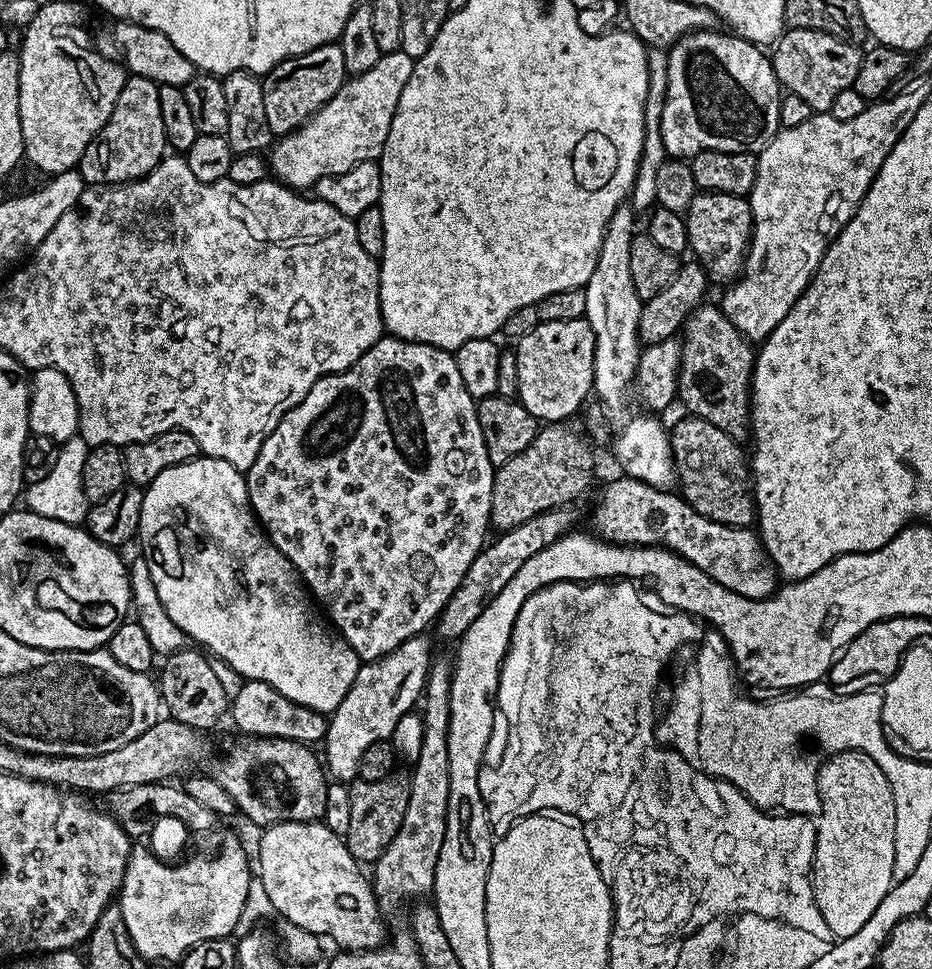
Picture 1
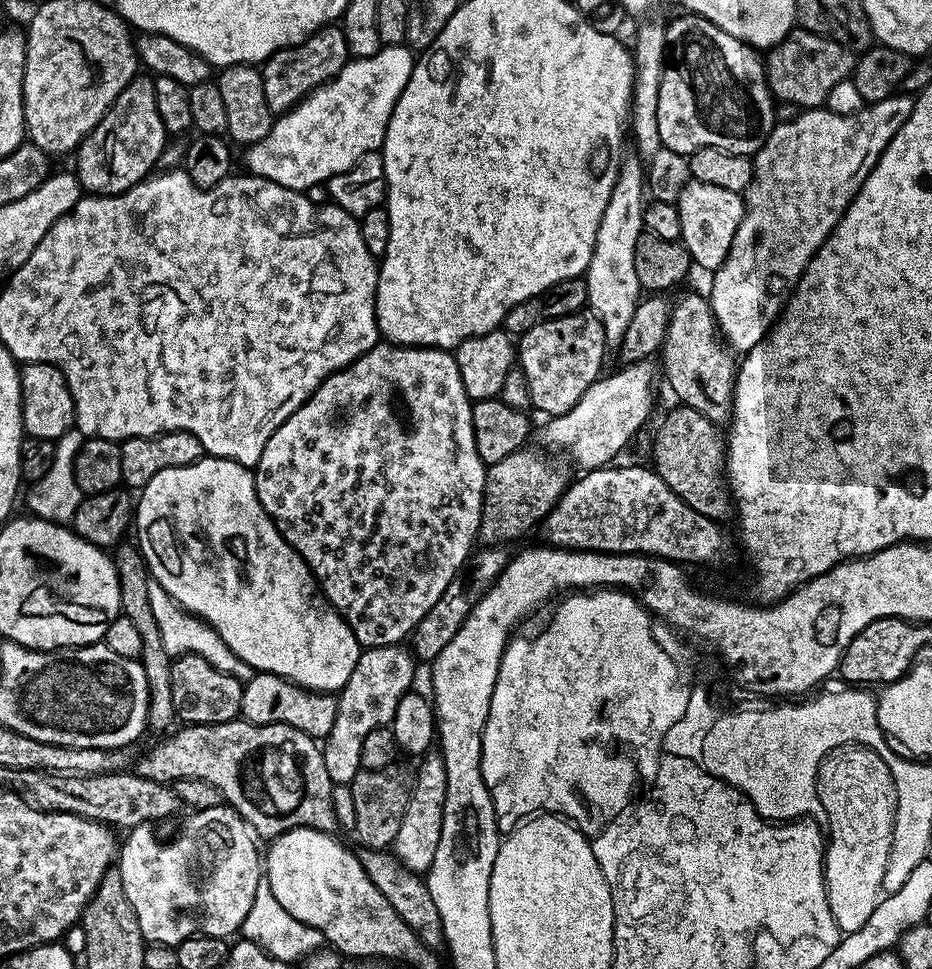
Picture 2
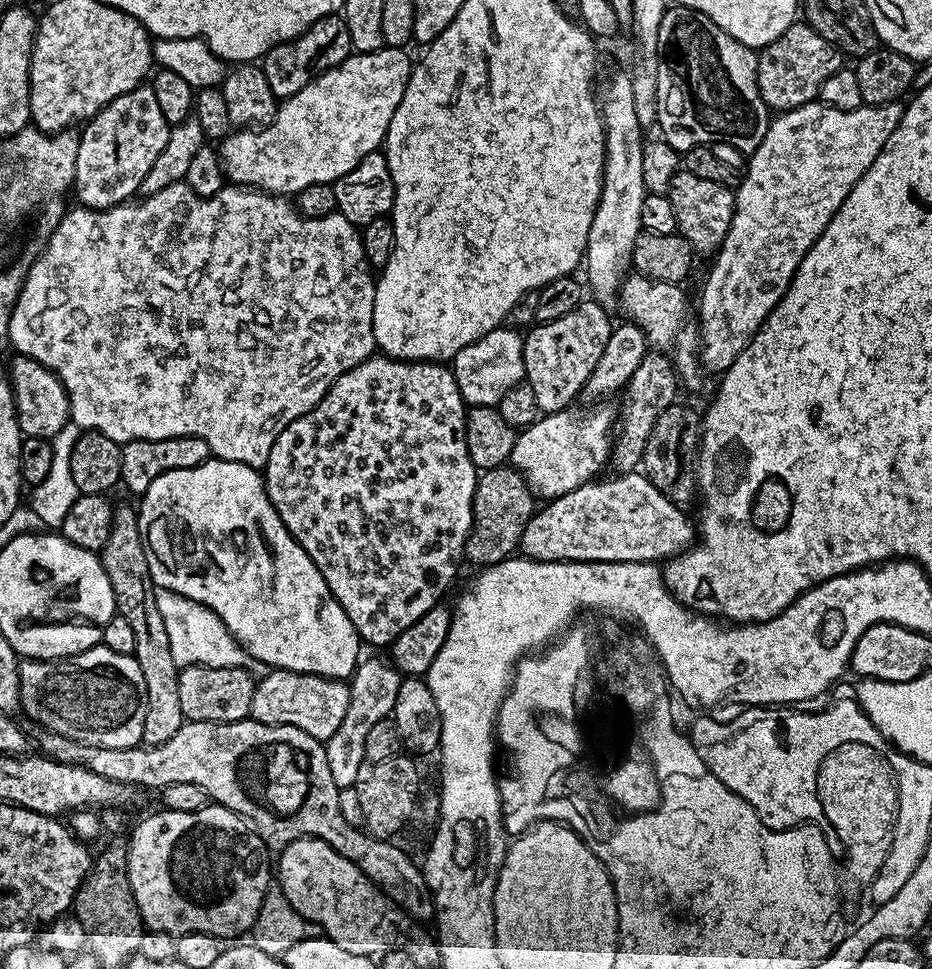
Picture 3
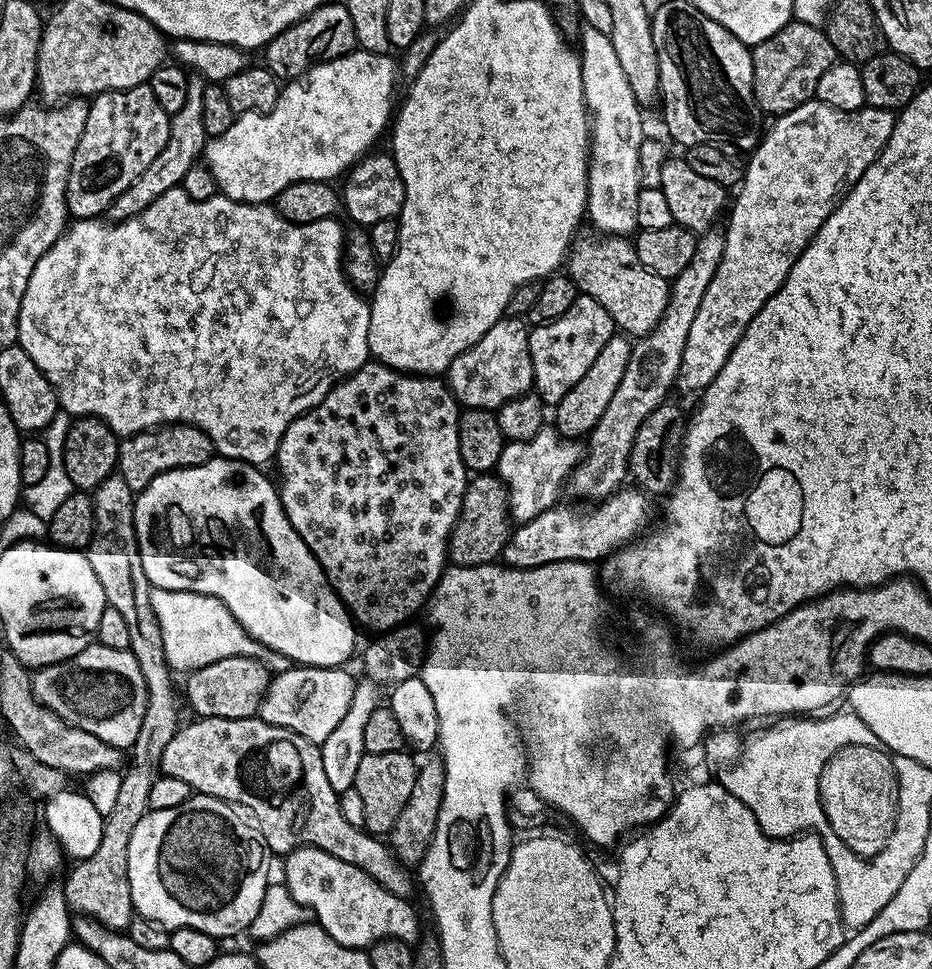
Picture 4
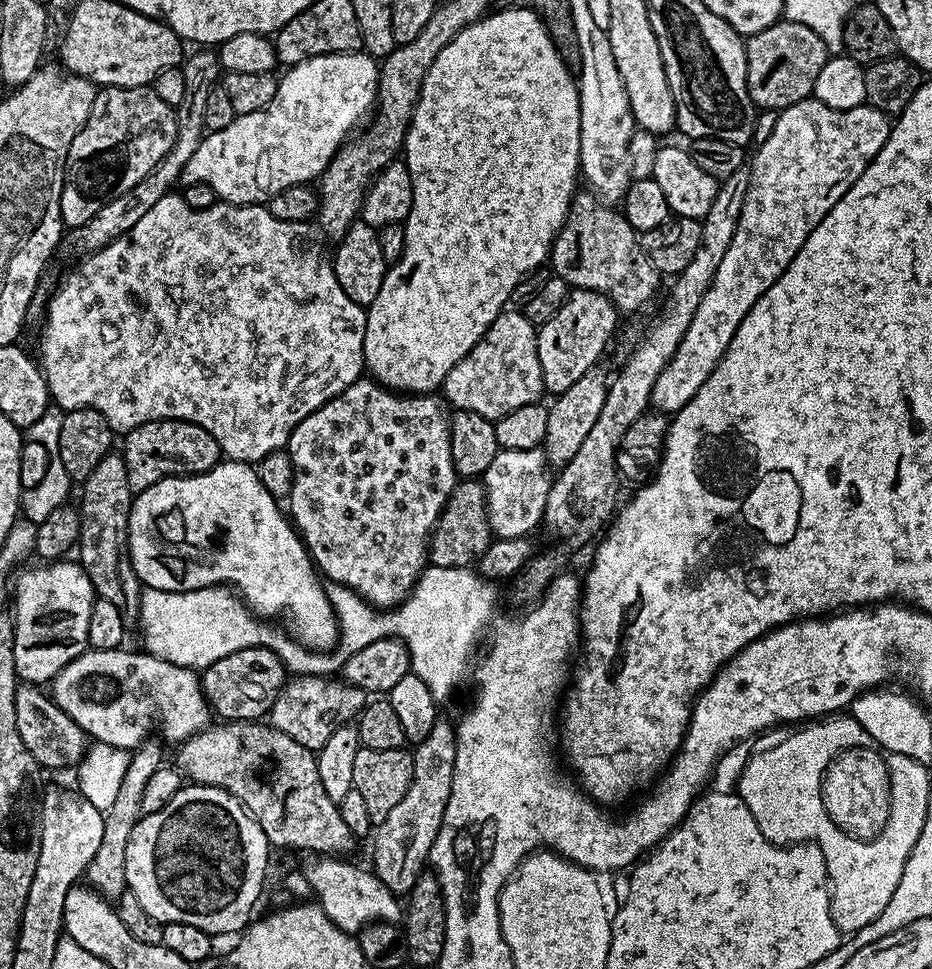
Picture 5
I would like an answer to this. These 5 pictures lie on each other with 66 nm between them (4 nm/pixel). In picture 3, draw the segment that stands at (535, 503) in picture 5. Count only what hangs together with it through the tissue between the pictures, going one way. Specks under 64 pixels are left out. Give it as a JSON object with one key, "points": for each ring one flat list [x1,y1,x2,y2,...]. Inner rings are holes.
{"points":[[565,410,541,415,530,427,523,429,514,442,511,467,523,476,532,492,539,499,541,496,544,502,562,494,570,494,570,490,578,490,578,486,599,477,600,467,607,465,610,460,613,417,611,420,606,413,596,412,593,416,584,416,579,420,570,413]]}

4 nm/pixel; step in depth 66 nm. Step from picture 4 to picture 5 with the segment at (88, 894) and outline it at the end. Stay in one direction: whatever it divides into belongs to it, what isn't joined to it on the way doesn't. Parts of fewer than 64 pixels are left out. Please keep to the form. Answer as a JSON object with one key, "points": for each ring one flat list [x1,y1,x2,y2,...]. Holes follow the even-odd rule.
{"points":[[119,451,107,452,90,470,82,482,78,507,78,563,90,578,92,588,99,599,118,606,125,621,132,622,140,615,140,594,142,585,128,553,128,527,134,490,126,474,126,462],[155,739,145,740,139,748,129,755,126,775,122,778,122,786,118,789,115,801,111,803,108,811,104,812,102,842,94,853,94,858,90,858,86,880,105,898,123,896,128,886,126,882,126,845,129,844,130,834,142,815,142,794,146,792,146,782,150,782,154,770,158,770,165,763,163,748,165,745,159,739,156,739,157,741]]}

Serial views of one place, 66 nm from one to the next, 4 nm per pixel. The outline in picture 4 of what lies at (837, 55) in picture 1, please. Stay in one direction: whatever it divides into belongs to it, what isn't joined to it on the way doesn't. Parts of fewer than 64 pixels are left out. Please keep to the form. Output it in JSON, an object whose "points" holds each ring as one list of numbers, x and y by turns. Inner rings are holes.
{"points":[[798,19,782,26,778,34,752,48,754,98,761,113,772,112,773,117,782,116,813,99,818,78,822,78,822,74,826,74,826,70,830,70,830,66,837,63,837,60,836,48,823,27]]}

